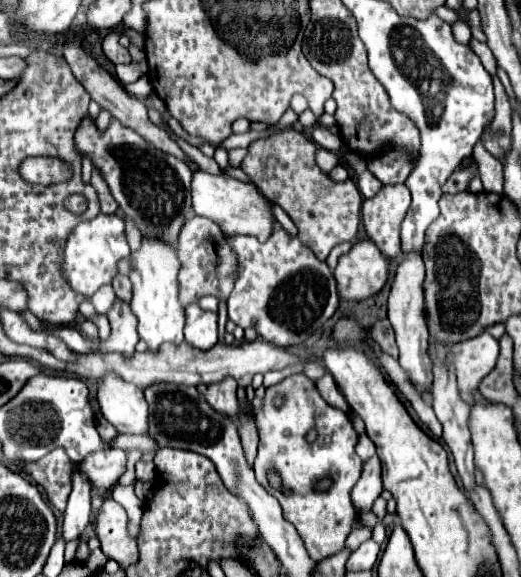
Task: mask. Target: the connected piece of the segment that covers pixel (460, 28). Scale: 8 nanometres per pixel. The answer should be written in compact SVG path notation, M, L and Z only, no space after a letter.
M459 19L459 21L455 21L453 25L453 35L455 35L455 39L459 41L459 43L469 43L469 39L471 39L471 29L469 29L469 25L463 21L463 19Z

